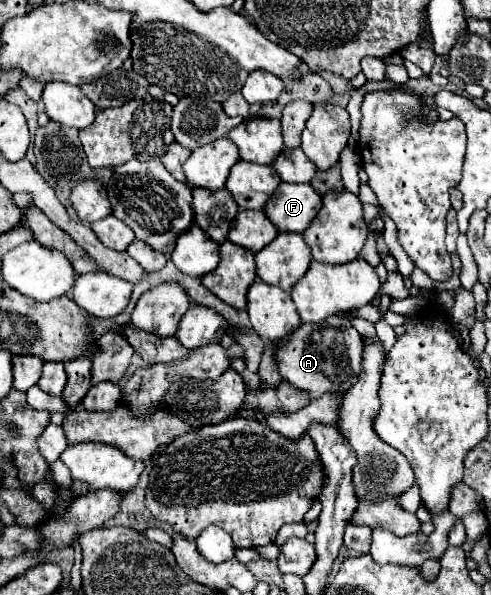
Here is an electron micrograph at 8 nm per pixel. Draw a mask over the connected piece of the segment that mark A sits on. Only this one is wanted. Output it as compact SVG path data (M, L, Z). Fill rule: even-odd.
M331 315L325 321L303 323L287 339L275 343L275 359L281 371L281 377L291 381L297 389L311 393L311 399L321 397L327 391L345 393L359 379L361 373L361 355L363 339L351 327L351 323L339 315Z

